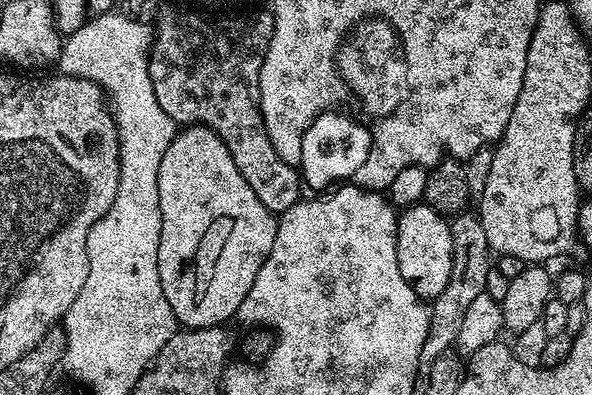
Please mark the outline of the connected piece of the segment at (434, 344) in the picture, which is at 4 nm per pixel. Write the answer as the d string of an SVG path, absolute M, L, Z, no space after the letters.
M463 211L449 222L450 234L452 235L453 267L452 275L440 295L433 298L430 305L430 325L429 333L425 337L424 347L421 348L420 363L423 366L434 364L439 357L458 338L461 320L464 317L469 304L476 297L487 290L486 283L488 275L492 273L492 259L490 263L491 247L487 241L487 235L484 232L483 223L472 211Z

